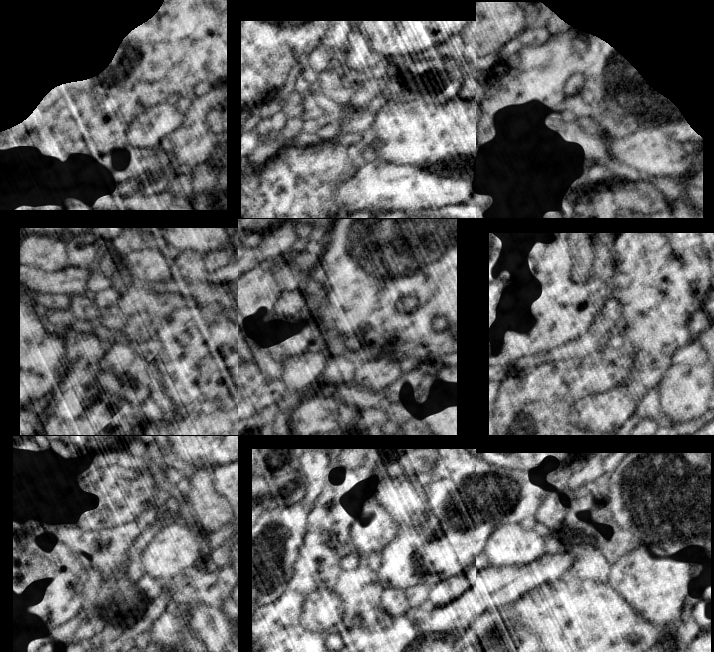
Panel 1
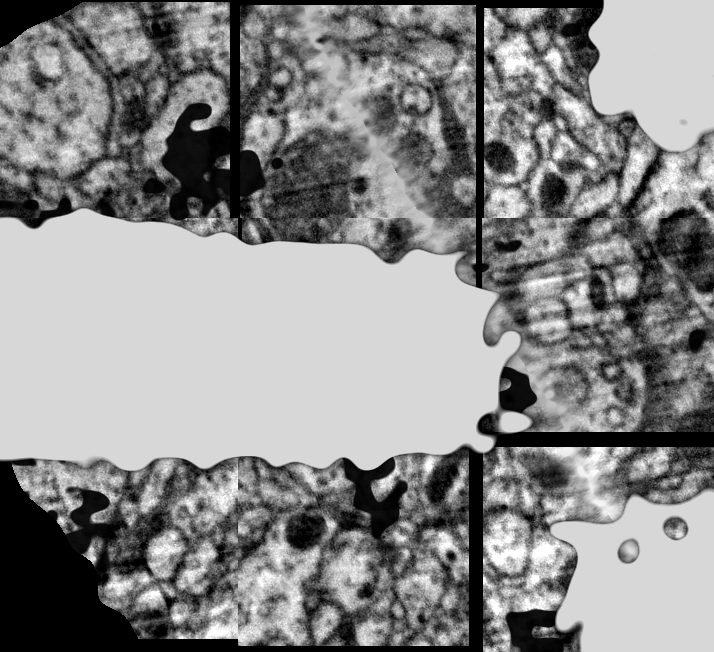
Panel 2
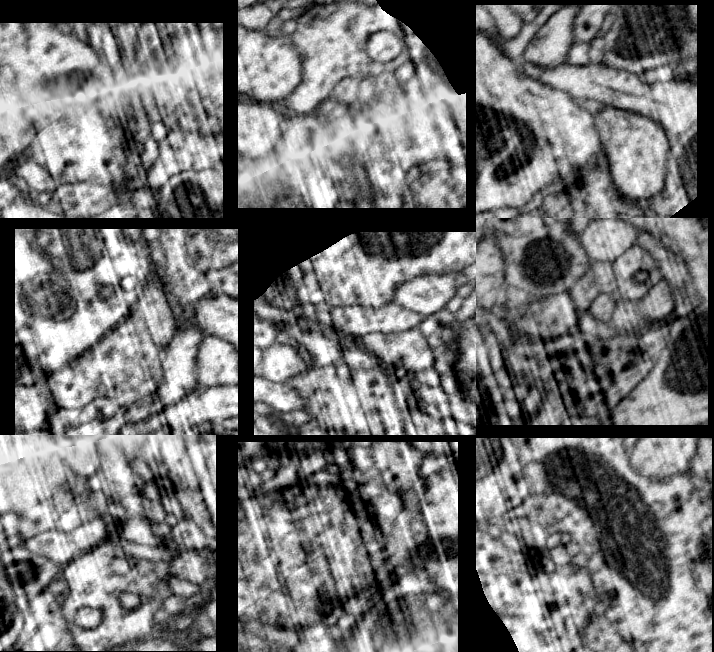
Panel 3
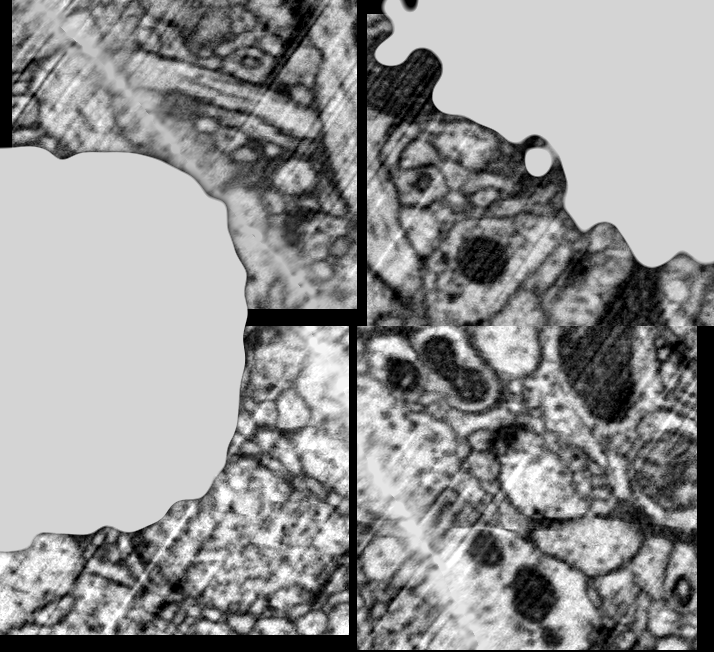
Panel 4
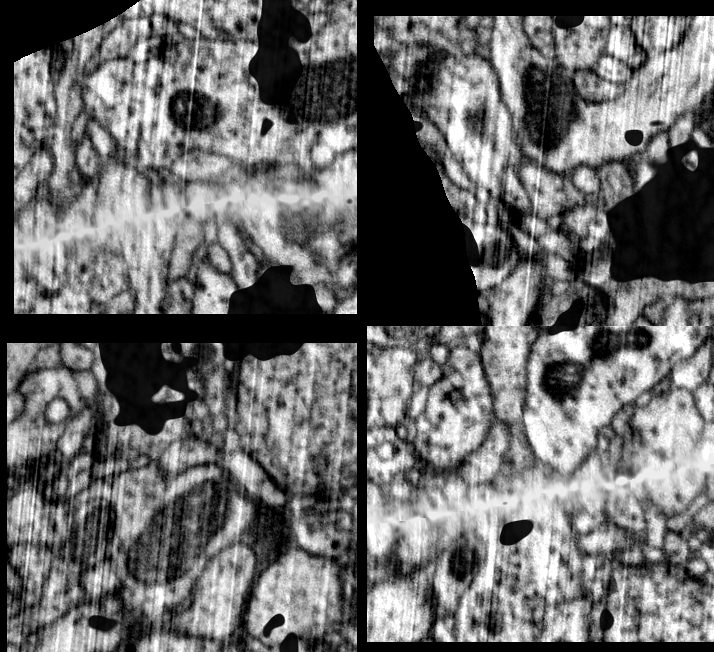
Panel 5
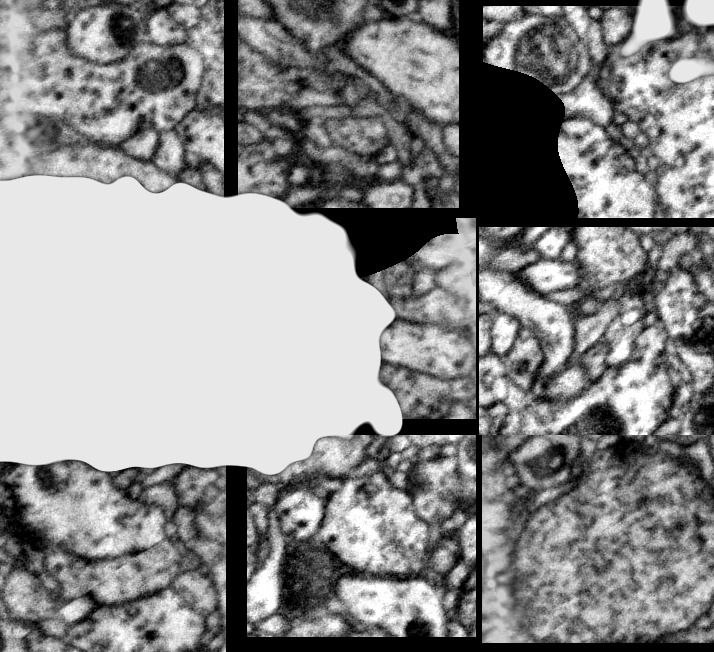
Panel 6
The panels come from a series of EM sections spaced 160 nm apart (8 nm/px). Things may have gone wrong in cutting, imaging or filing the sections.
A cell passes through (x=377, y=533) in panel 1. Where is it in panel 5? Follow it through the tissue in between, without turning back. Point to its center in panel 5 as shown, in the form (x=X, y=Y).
(x=668, y=31)

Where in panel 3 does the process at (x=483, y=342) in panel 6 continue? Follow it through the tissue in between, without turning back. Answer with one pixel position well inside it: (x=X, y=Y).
(x=637, y=273)

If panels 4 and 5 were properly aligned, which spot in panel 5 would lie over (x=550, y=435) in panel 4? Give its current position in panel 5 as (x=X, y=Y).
(x=423, y=420)

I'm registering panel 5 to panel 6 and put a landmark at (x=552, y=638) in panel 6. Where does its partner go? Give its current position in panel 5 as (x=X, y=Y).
(x=612, y=597)

